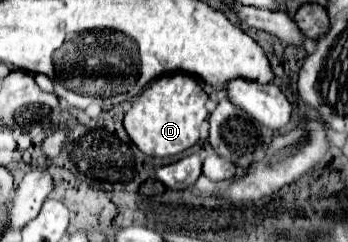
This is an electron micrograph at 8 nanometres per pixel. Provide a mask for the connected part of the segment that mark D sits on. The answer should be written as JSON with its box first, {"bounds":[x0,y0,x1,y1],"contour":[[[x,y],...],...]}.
{"bounds":[123,72,207,156],"contour":[[[173,72],[157,78],[135,98],[133,106],[125,114],[123,126],[129,138],[149,156],[175,156],[199,142],[201,124],[207,118],[207,94],[199,82],[185,72]]]}

